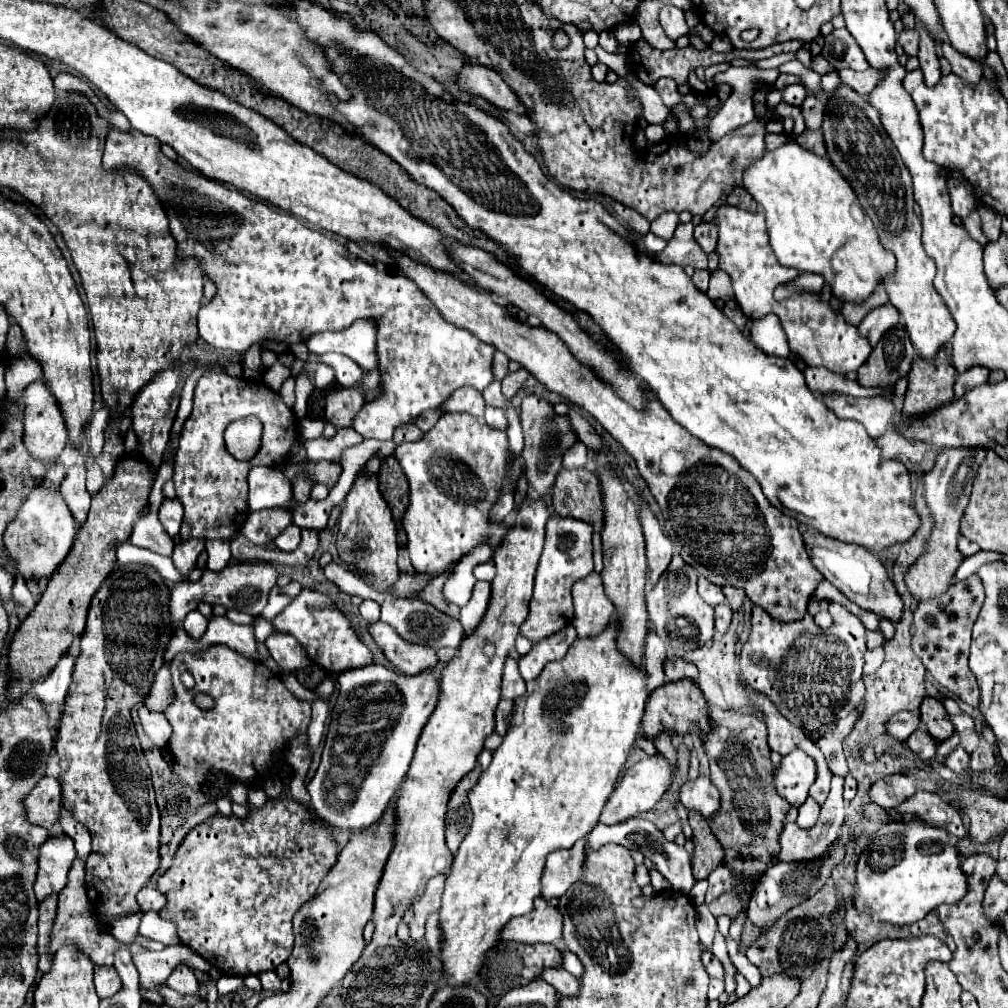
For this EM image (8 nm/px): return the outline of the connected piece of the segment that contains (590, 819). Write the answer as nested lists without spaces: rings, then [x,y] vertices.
[[[617,615],[611,617],[611,621],[607,623],[607,627],[595,635],[595,637],[577,637],[577,641],[569,647],[569,651],[565,653],[565,657],[561,661],[553,661],[553,663],[547,663],[547,667],[541,671],[541,675],[533,681],[527,683],[527,691],[521,699],[515,701],[515,725],[507,729],[507,735],[503,737],[503,743],[497,747],[497,751],[493,751],[493,761],[489,765],[487,771],[481,773],[477,785],[473,789],[469,789],[469,803],[471,803],[471,811],[473,811],[473,823],[471,823],[471,829],[467,833],[467,837],[463,839],[463,843],[459,845],[459,851],[455,853],[455,859],[453,859],[453,865],[451,865],[451,871],[447,875],[447,881],[445,881],[445,891],[443,891],[443,901],[441,901],[441,917],[439,917],[439,923],[441,923],[441,929],[443,929],[443,969],[445,973],[451,975],[449,983],[451,985],[461,985],[461,983],[469,983],[479,967],[481,967],[481,959],[485,957],[485,951],[491,949],[497,941],[499,941],[499,931],[501,927],[511,919],[511,917],[517,917],[517,915],[525,915],[533,909],[533,899],[539,897],[541,893],[541,873],[543,873],[543,867],[545,867],[545,857],[551,853],[551,851],[557,851],[557,849],[569,849],[573,847],[575,841],[583,839],[595,825],[597,825],[597,815],[601,813],[601,807],[605,805],[605,799],[611,795],[613,787],[615,787],[615,781],[627,761],[627,755],[635,743],[635,737],[639,733],[639,725],[641,725],[641,717],[643,717],[643,707],[645,707],[645,701],[647,701],[647,689],[645,689],[645,683],[647,683],[647,673],[641,667],[635,667],[631,659],[627,659],[621,649],[617,647],[617,637],[619,637],[619,619]]]

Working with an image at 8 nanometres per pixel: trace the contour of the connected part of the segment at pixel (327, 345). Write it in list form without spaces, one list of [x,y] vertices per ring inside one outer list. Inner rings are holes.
[[[365,319],[353,323],[353,327],[345,331],[313,335],[313,339],[305,341],[305,345],[311,353],[335,351],[347,355],[363,371],[377,369],[377,355],[373,355],[373,323],[365,323]]]

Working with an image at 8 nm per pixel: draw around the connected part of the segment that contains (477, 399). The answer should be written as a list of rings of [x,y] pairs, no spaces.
[[[461,387],[461,391],[455,391],[443,405],[443,413],[467,413],[471,417],[481,419],[485,411],[485,401],[479,391],[471,391],[471,387]]]

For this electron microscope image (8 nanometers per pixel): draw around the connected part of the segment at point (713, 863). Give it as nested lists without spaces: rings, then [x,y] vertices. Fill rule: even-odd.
[[[689,811],[689,825],[695,837],[695,857],[693,857],[693,877],[697,881],[707,879],[707,875],[723,863],[723,847],[717,843],[715,835],[707,827],[707,821],[697,811]]]

